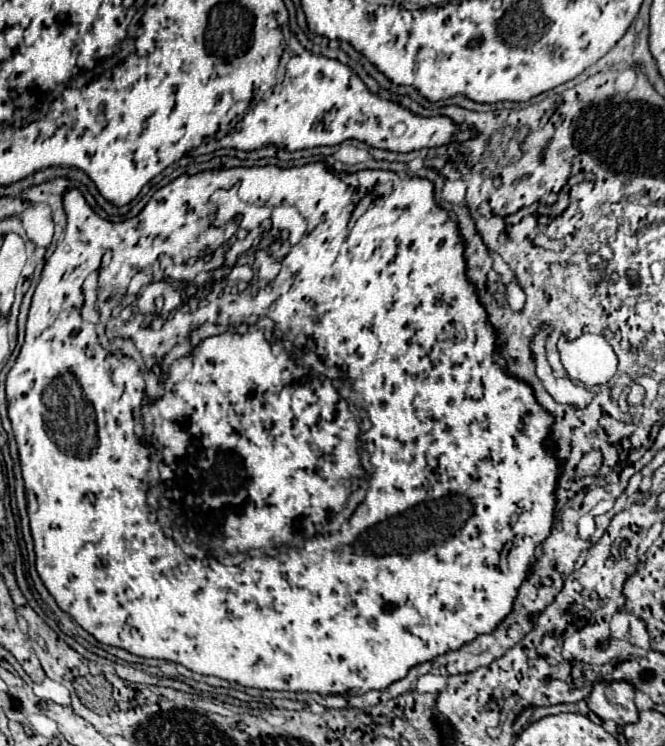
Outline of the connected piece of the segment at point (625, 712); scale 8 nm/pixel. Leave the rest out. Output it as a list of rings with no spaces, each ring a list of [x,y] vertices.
[[[599,682],[593,686],[587,704],[601,720],[613,720],[617,726],[625,726],[639,720],[633,694],[635,688],[627,682]]]

